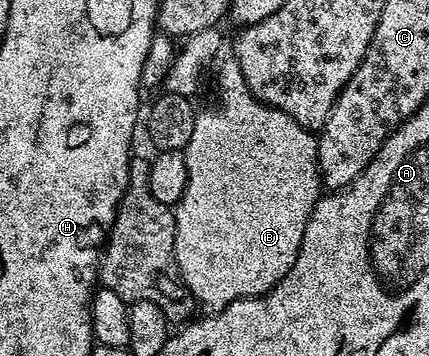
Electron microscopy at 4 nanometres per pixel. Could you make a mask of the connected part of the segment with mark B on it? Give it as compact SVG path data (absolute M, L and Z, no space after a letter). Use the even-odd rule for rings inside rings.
M227 59L219 67L218 85L222 88L218 93L218 106L215 109L201 110L198 113L196 127L192 131L192 139L186 144L184 152L188 163L188 187L174 209L174 222L176 223L174 254L178 264L178 276L182 278L183 285L189 289L195 302L201 308L203 305L210 313L219 313L221 309L228 307L233 301L239 301L245 297L263 296L288 275L288 271L296 263L300 243L304 239L304 231L308 227L310 216L320 196L318 143L315 134L311 130L300 127L300 123L296 123L284 111L273 109L270 105L255 99L244 83L244 75L240 71L237 61Z

